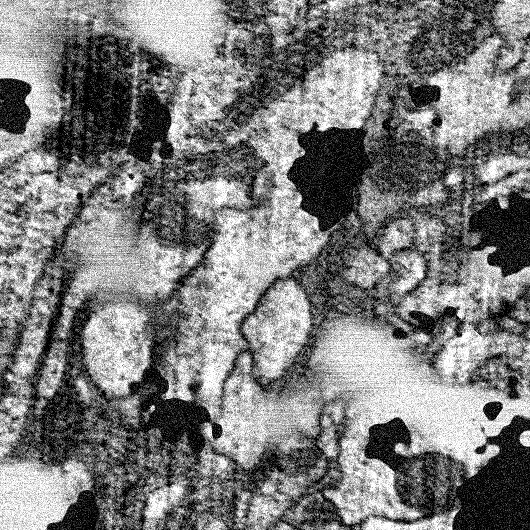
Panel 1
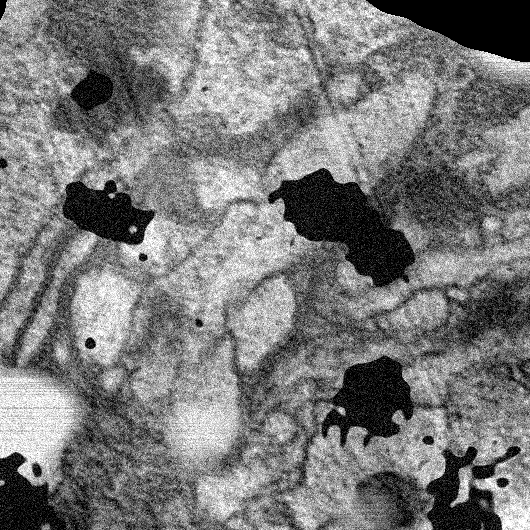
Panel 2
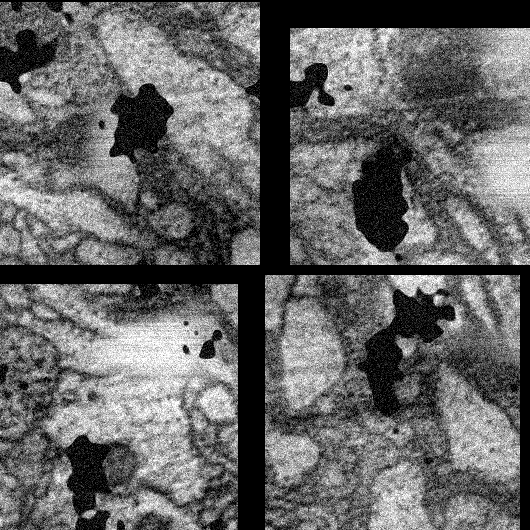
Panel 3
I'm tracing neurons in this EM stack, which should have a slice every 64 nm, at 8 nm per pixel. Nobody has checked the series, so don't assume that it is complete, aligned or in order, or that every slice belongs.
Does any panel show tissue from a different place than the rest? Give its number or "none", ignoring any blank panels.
none

